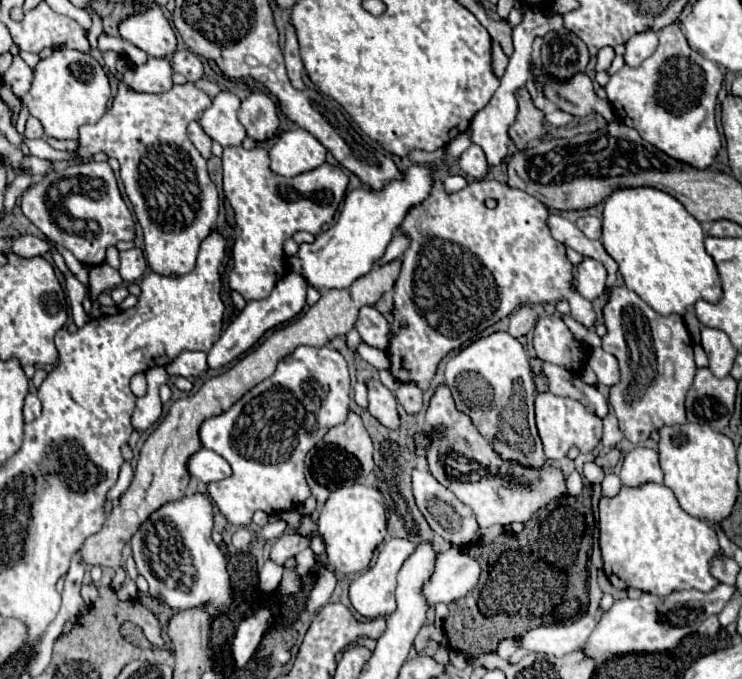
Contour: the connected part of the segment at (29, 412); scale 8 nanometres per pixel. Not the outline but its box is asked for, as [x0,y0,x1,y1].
[23,392,41,422]

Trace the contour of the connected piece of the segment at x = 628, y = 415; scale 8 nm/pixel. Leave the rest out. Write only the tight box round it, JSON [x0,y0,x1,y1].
[603,286,695,444]

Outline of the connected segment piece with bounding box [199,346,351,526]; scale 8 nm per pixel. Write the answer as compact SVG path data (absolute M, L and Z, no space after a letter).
M299 346L295 352L279 360L273 376L265 378L261 384L251 388L227 412L207 418L199 426L201 446L221 454L231 464L231 470L233 470L229 478L211 482L207 484L207 490L205 490L205 494L217 504L219 512L229 524L247 526L251 524L251 516L257 510L263 510L267 514L287 512L303 504L311 496L303 474L303 458L327 434L329 428L339 426L347 420L349 390L351 390L351 384L349 384L347 362L337 350L329 346L321 346L321 348Z

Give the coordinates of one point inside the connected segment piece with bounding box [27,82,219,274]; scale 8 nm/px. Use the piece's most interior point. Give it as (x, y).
(166, 179)

